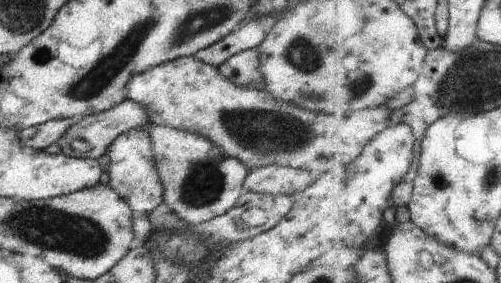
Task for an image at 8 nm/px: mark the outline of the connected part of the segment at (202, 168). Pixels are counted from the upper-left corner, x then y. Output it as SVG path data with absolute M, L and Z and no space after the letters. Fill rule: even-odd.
M147 121L143 129L150 135L156 170L163 186L164 203L186 224L197 225L223 215L238 202L241 194L246 191L242 185L249 170L238 159L226 156L223 150L210 139L193 132L159 126L156 122L150 121Z

